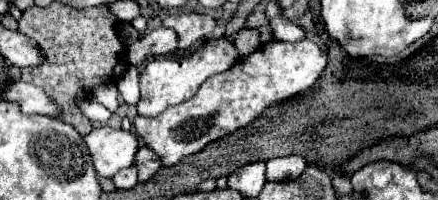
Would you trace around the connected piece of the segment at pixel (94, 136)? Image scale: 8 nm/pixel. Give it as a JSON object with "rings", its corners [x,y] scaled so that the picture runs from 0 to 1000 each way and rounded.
{"rings":[[[233,625],[192,675],[192,705],[205,745],[215,845],[233,885],[256,885],[283,835],[306,815],[315,755],[315,685],[301,655],[260,645],[251,625]]]}

